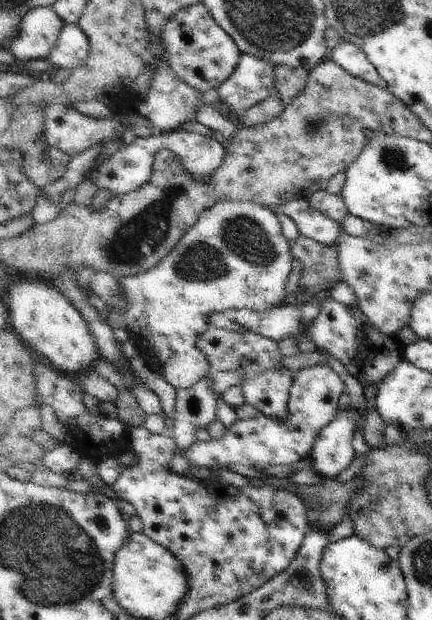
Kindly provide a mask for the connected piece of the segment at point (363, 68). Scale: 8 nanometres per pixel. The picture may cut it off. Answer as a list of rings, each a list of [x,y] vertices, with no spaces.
[[[344,41],[331,51],[330,57],[349,69],[355,77],[362,77],[362,80],[370,81],[372,84],[385,85],[385,78],[380,70],[374,66],[365,49],[357,44]]]

